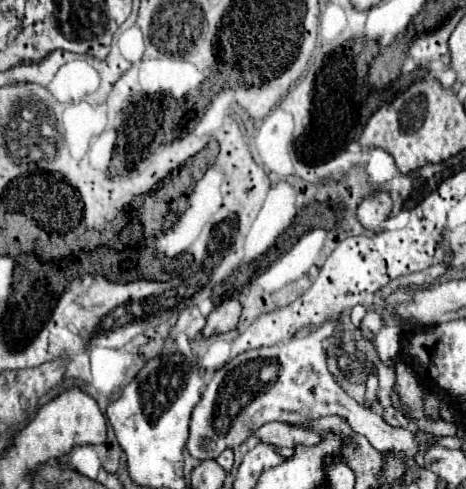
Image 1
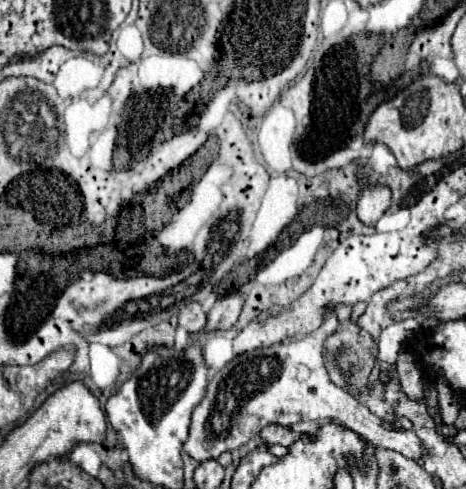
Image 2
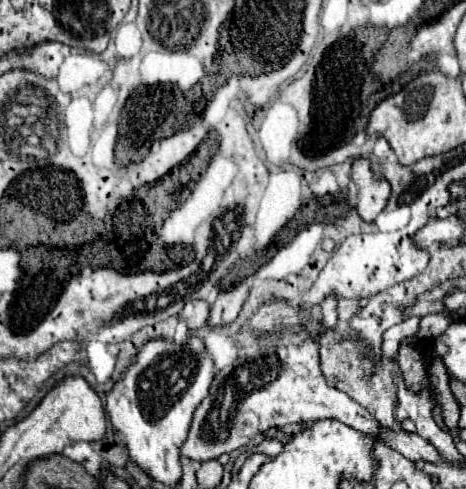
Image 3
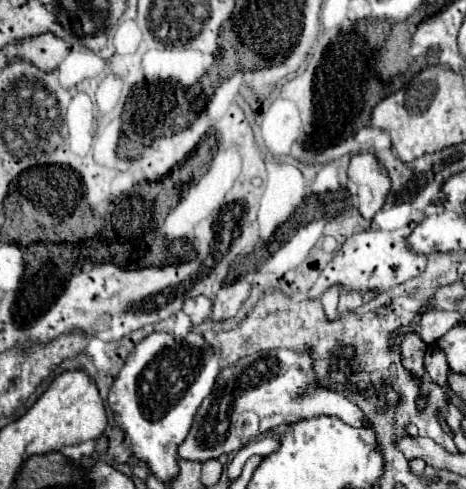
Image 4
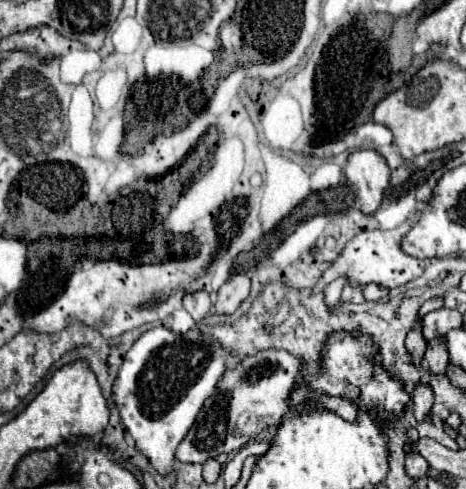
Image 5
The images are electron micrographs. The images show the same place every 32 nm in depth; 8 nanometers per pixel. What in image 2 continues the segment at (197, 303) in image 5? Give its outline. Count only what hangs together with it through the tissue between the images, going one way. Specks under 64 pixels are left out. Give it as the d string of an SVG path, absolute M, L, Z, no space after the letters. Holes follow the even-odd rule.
M190 302L190 304L186 304L186 306L180 310L180 314L178 314L178 324L180 324L190 336L192 336L192 334L198 334L198 332L204 328L204 324L206 324L206 314L202 312L200 304Z

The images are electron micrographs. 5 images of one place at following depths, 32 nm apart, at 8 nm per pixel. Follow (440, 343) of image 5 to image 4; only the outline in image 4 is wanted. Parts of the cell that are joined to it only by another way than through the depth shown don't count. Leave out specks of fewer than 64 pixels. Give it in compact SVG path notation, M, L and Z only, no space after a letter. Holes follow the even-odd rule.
M426 352L424 364L432 382L444 388L448 384L448 364L444 360L444 352Z

